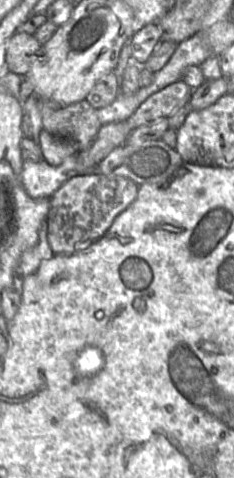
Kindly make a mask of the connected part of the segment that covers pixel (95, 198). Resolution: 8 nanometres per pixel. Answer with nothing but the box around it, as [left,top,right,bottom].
[47,172,138,254]

